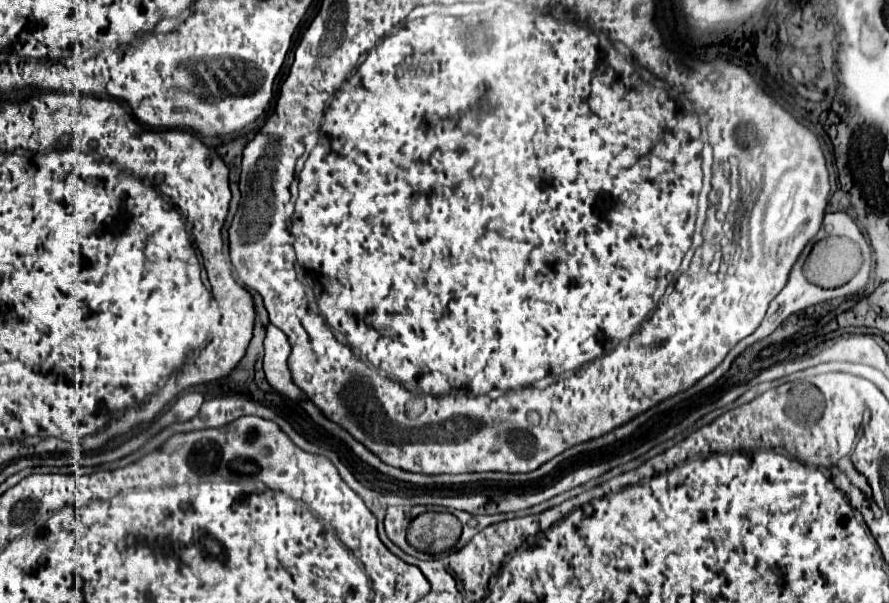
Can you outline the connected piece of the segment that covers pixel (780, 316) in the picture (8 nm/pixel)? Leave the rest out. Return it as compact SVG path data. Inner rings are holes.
M801 258L793 266L789 282L785 284L785 288L769 304L769 310L767 310L765 320L761 322L761 326L751 336L747 336L747 346L751 346L753 342L769 336L793 312L799 312L799 310L803 310L807 306L813 306L813 304L819 304L819 302L827 302L831 298L845 296L845 294L847 294L845 288L825 290L825 288L819 288L819 286L807 282L807 278L803 276L803 258Z

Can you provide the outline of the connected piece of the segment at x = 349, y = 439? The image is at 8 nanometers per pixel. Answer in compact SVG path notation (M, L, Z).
M273 324L267 326L267 336L265 336L265 358L263 358L263 370L265 370L265 376L267 376L267 382L281 394L289 396L291 400L299 402L301 408L319 424L323 426L327 432L331 432L333 436L339 436L343 442L351 444L353 452L355 448L365 448L361 442L357 442L347 430L339 428L337 424L333 424L327 416L323 416L323 412L307 398L307 394L295 386L291 374L289 374L289 366L287 366L287 360L289 360L289 354L291 354L291 344L287 340L287 336Z

